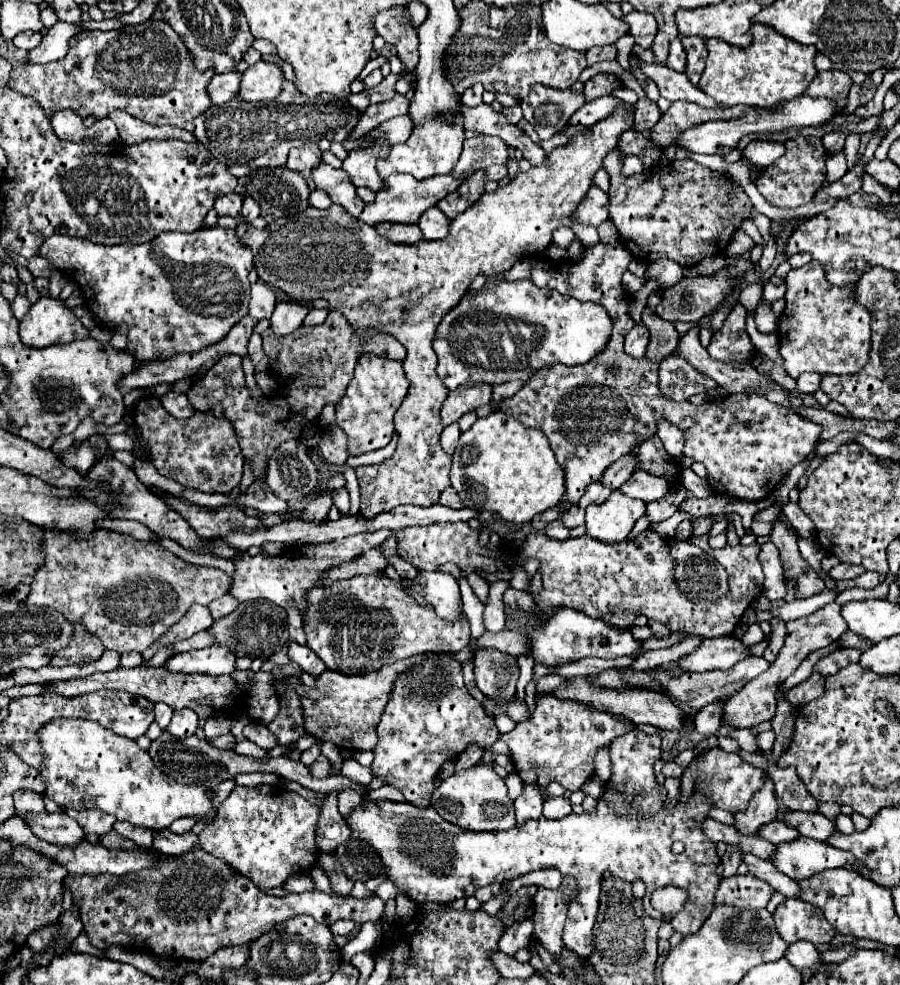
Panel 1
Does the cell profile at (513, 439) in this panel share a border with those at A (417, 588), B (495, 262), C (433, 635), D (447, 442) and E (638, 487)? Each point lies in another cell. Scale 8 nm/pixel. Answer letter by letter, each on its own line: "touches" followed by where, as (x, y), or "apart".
A: apart
B: touches (449, 469)
C: apart
D: touches (457, 443)
E: apart

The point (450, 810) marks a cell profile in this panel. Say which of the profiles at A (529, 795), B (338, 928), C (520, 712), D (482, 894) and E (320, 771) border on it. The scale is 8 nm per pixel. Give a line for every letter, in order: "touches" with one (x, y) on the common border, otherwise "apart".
A: touches (514, 813)
B: apart
C: apart
D: apart
E: apart

